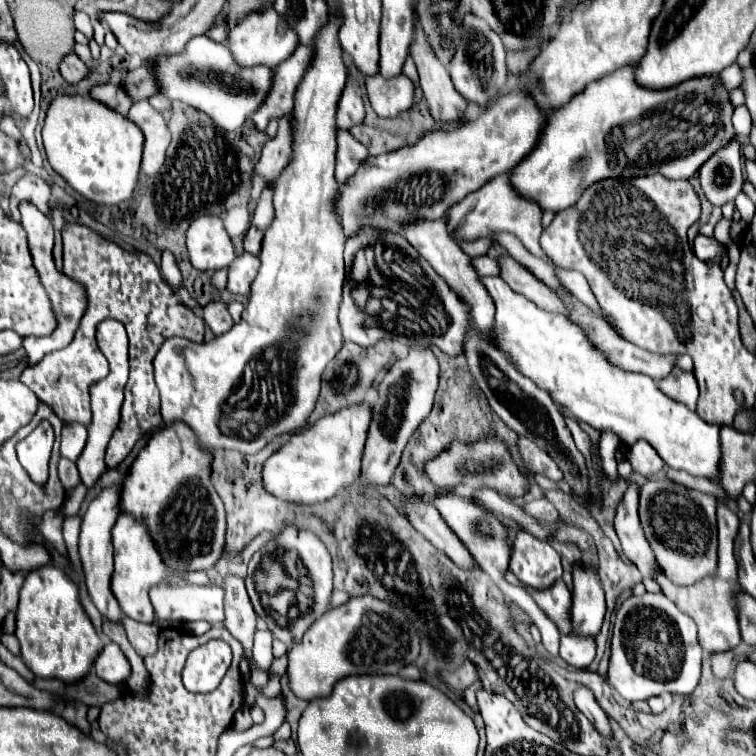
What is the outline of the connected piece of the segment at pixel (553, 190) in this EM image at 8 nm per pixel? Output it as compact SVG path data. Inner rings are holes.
M634 66L618 68L614 74L588 84L588 88L576 94L568 104L564 104L564 108L550 114L538 146L510 172L510 182L522 196L540 204L542 210L560 212L576 204L590 184L606 178L664 174L668 180L688 180L708 160L708 156L712 156L712 152L718 152L728 144L728 140L732 140L732 136L736 136L732 112L734 104L730 102L728 90L718 74L698 76L664 90L646 90L636 84ZM710 110L716 110L714 122L702 124L702 112L706 116Z

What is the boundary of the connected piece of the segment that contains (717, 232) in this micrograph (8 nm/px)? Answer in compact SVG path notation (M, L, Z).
M720 218L718 220L718 224L716 224L716 228L714 228L714 238L718 240L718 242L722 242L722 244L728 244L730 242L730 220L726 220L726 218Z

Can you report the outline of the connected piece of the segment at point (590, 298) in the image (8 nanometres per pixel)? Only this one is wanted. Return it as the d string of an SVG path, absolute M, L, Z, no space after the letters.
M556 268L556 274L560 276L560 280L564 282L564 286L578 300L584 300L588 306L592 306L592 308L596 308L596 312L600 312L598 302L596 302L594 294L592 294L592 290L590 290L590 286L588 286L588 282L586 282L586 278L582 274L578 274L578 272L564 272L564 270L558 270L558 268Z

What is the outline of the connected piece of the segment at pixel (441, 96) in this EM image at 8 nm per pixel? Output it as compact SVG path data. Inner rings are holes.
M416 22L416 38L410 46L410 56L416 62L420 74L420 86L424 90L426 104L434 120L444 124L458 124L464 120L466 100L456 92L446 68L432 54L432 48Z

